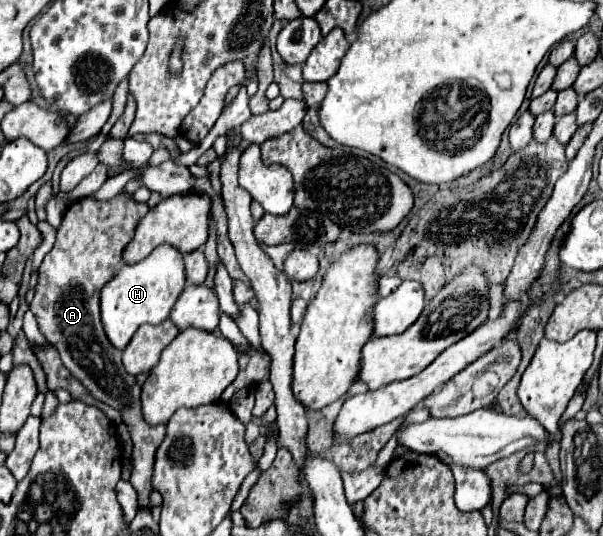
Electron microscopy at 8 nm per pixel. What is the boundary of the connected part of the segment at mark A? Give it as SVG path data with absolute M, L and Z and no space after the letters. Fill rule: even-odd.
M120 191L108 201L94 197L76 199L64 213L62 225L56 231L56 243L50 253L44 257L36 293L30 303L32 313L36 315L42 335L52 343L64 367L90 391L90 395L114 409L122 409L124 423L130 429L134 441L134 469L130 483L140 495L140 507L148 505L148 495L152 491L152 467L154 455L166 437L166 427L150 427L140 413L140 385L132 375L122 367L122 353L110 345L100 323L100 289L114 275L116 265L122 261L122 251L134 237L138 221L150 211L148 203L140 203L132 193Z

